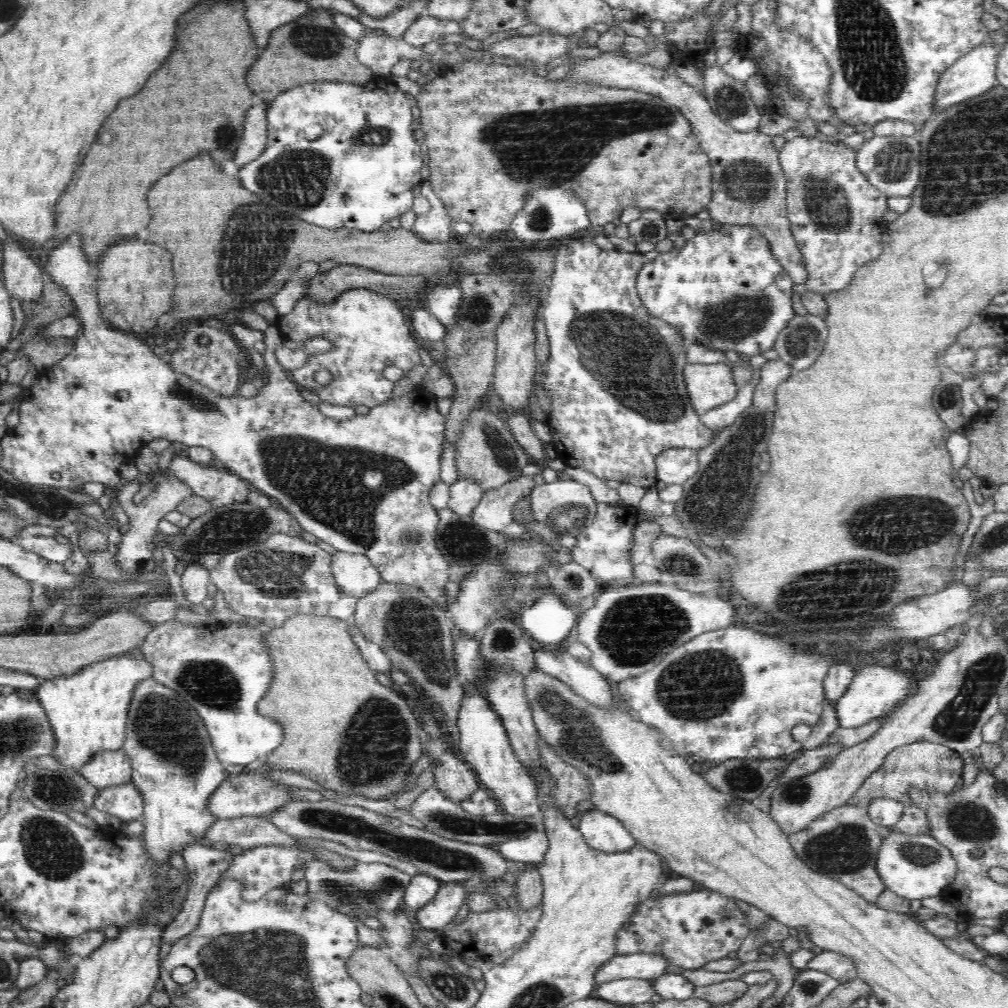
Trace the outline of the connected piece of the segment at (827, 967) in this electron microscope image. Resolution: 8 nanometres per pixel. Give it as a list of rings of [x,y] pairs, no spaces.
[[[822,951],[820,954],[814,955],[805,964],[805,969],[826,972],[841,983],[850,982],[857,976],[852,959],[832,951]]]

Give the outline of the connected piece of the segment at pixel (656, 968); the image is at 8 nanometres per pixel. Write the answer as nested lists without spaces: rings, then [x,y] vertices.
[[[652,953],[616,955],[598,968],[596,982],[605,983],[616,979],[650,980],[666,974],[668,959]]]

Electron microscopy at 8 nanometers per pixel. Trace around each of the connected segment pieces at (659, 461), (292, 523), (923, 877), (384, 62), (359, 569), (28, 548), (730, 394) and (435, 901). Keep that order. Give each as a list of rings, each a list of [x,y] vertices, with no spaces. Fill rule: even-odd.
[[[666,448],[655,460],[657,479],[667,485],[685,483],[699,469],[697,451],[690,448]]]
[[[249,502],[232,503],[226,506],[216,507],[192,519],[185,528],[183,534],[167,536],[161,543],[160,549],[168,546],[171,552],[185,565],[198,564],[208,571],[213,570],[220,559],[230,551],[234,552],[244,546],[265,541],[271,534],[282,532],[292,536],[300,536],[305,531],[298,521],[284,509],[268,507],[259,509]]]
[[[890,832],[877,855],[876,869],[885,888],[908,900],[924,900],[938,896],[950,882],[954,882],[958,865],[951,851],[939,844],[930,835],[910,836],[901,832]]]
[[[372,29],[368,36],[357,42],[356,56],[372,73],[390,75],[391,68],[402,59],[418,60],[420,63],[428,60],[428,55],[424,56],[424,51],[419,46],[412,46],[401,37],[377,35]]]
[[[336,551],[331,554],[331,569],[336,584],[356,598],[383,582],[378,569],[362,554]]]
[[[23,534],[17,541],[26,552],[37,554],[52,562],[64,563],[72,556],[72,546],[68,543],[58,543],[54,537]]]
[[[687,364],[683,371],[690,402],[702,416],[734,398],[739,389],[726,364]]]
[[[444,883],[438,894],[412,916],[416,925],[424,929],[442,929],[454,920],[465,898],[462,883]]]

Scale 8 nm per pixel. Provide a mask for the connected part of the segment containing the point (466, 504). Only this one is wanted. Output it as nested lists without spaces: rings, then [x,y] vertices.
[[[460,477],[449,486],[448,508],[456,515],[470,516],[484,494],[484,489],[478,481],[472,478]]]

